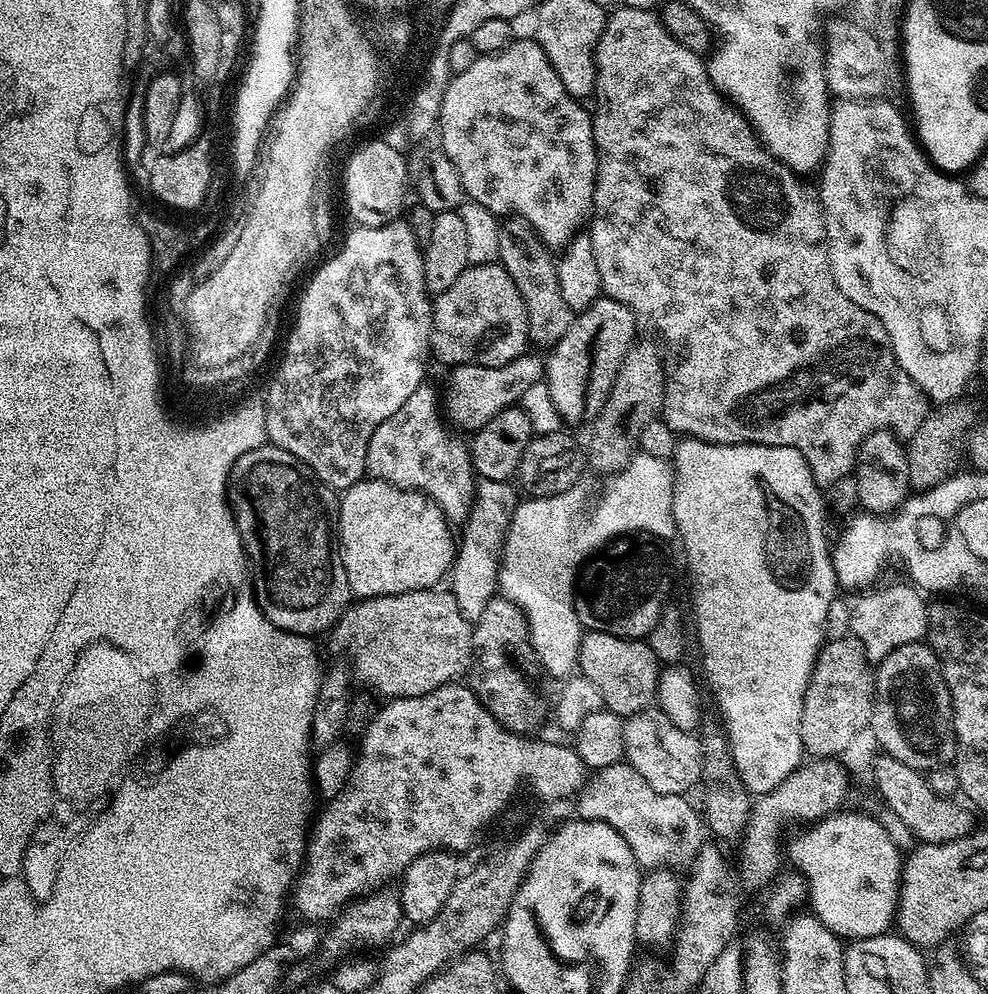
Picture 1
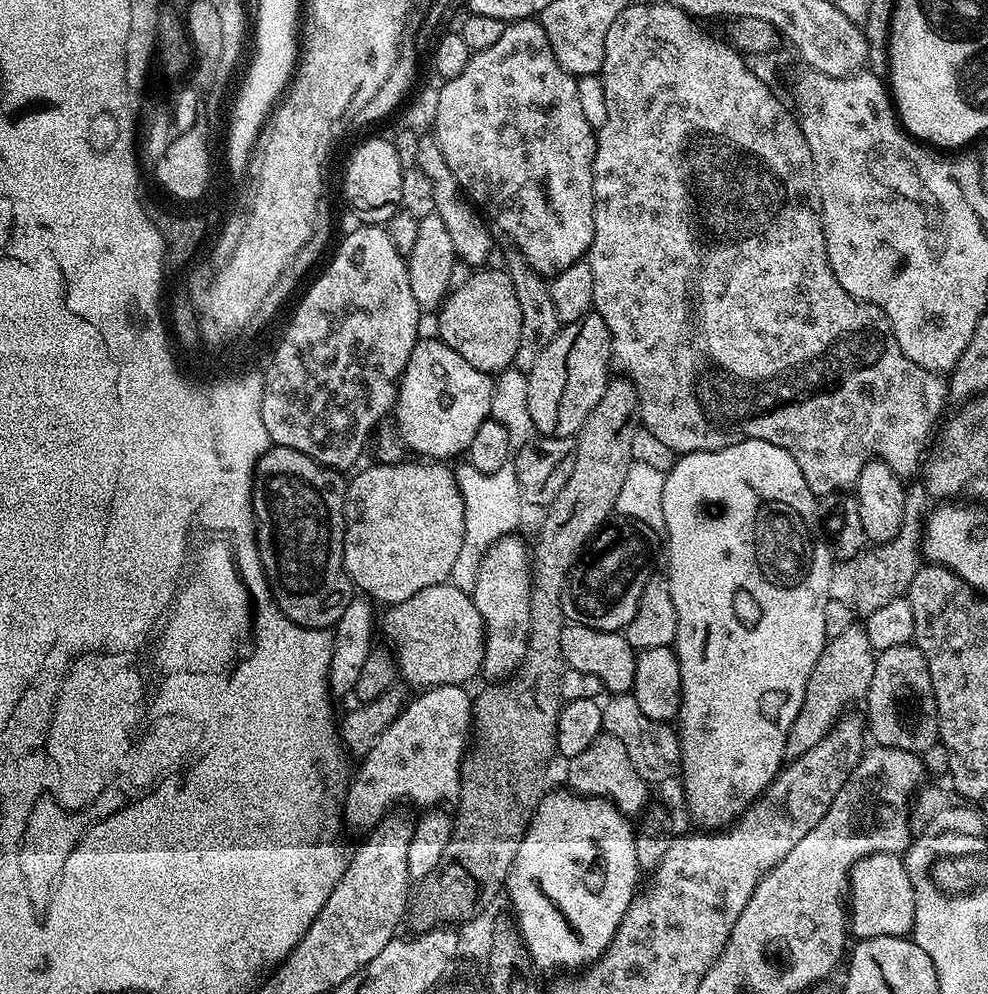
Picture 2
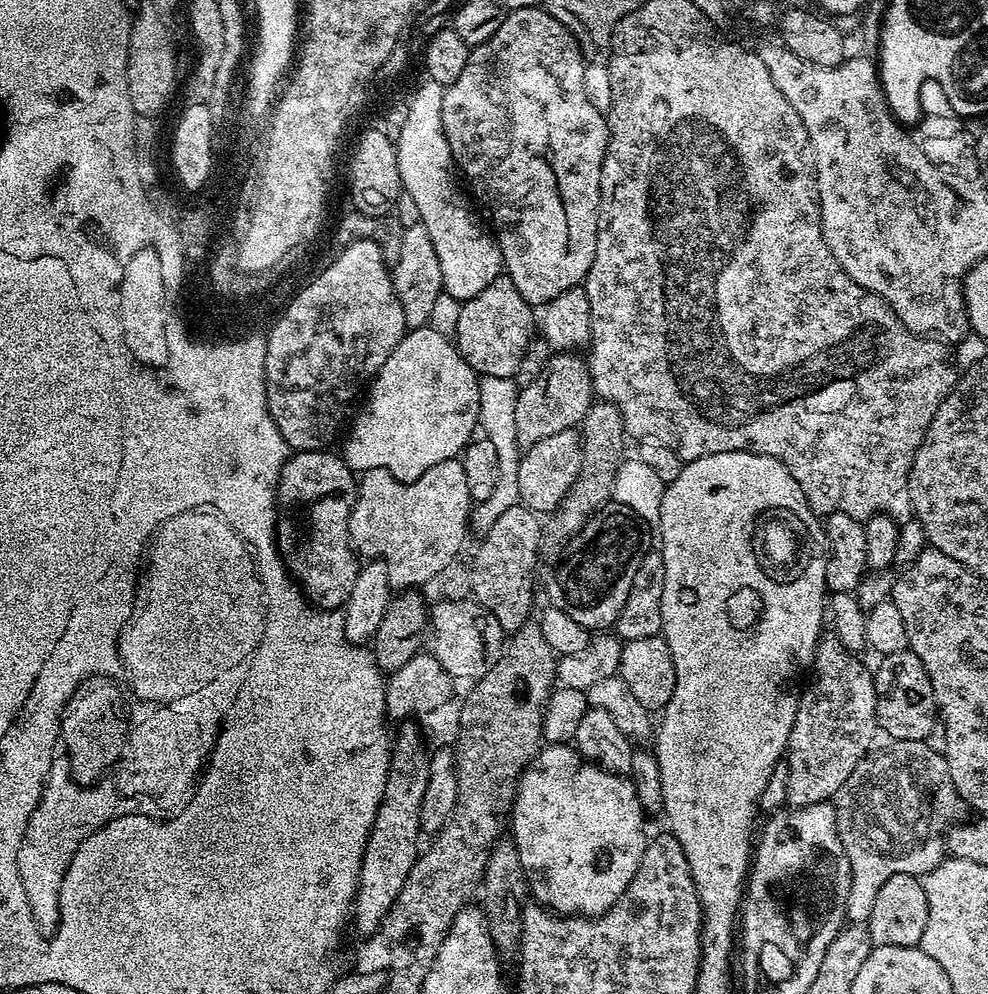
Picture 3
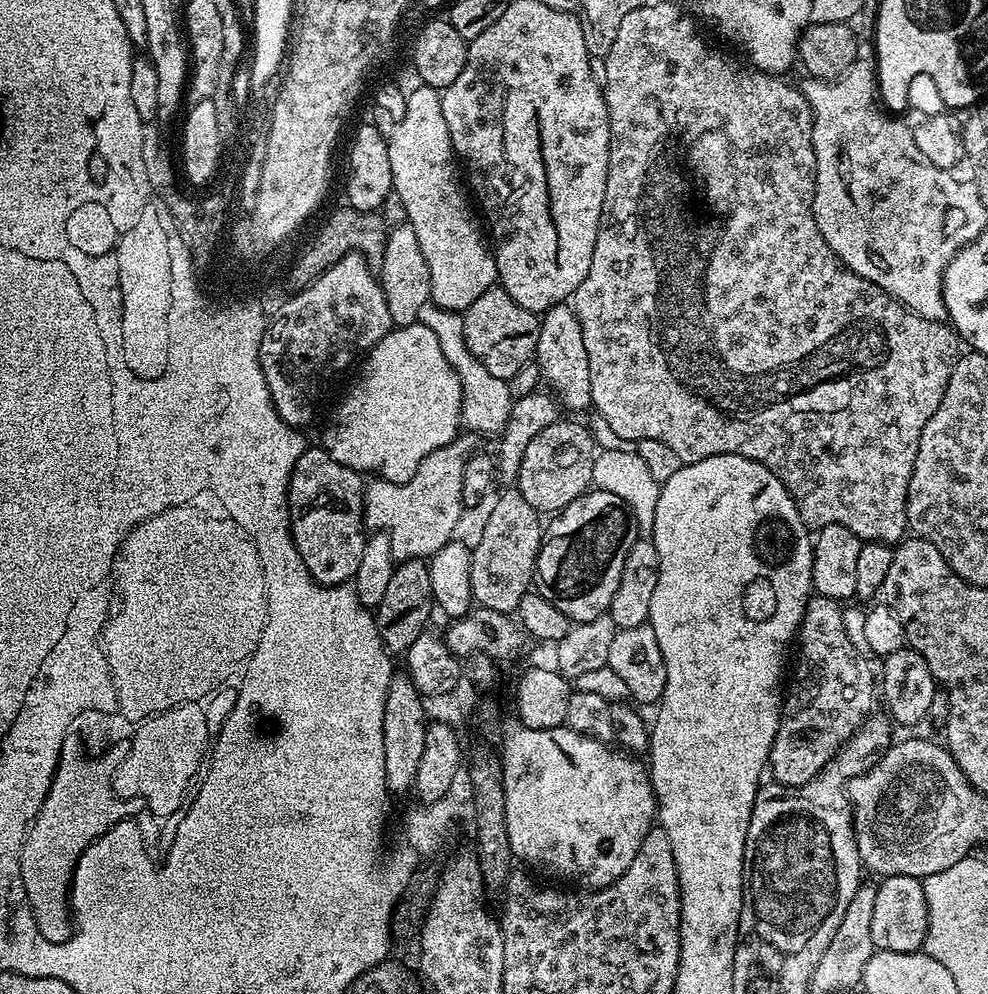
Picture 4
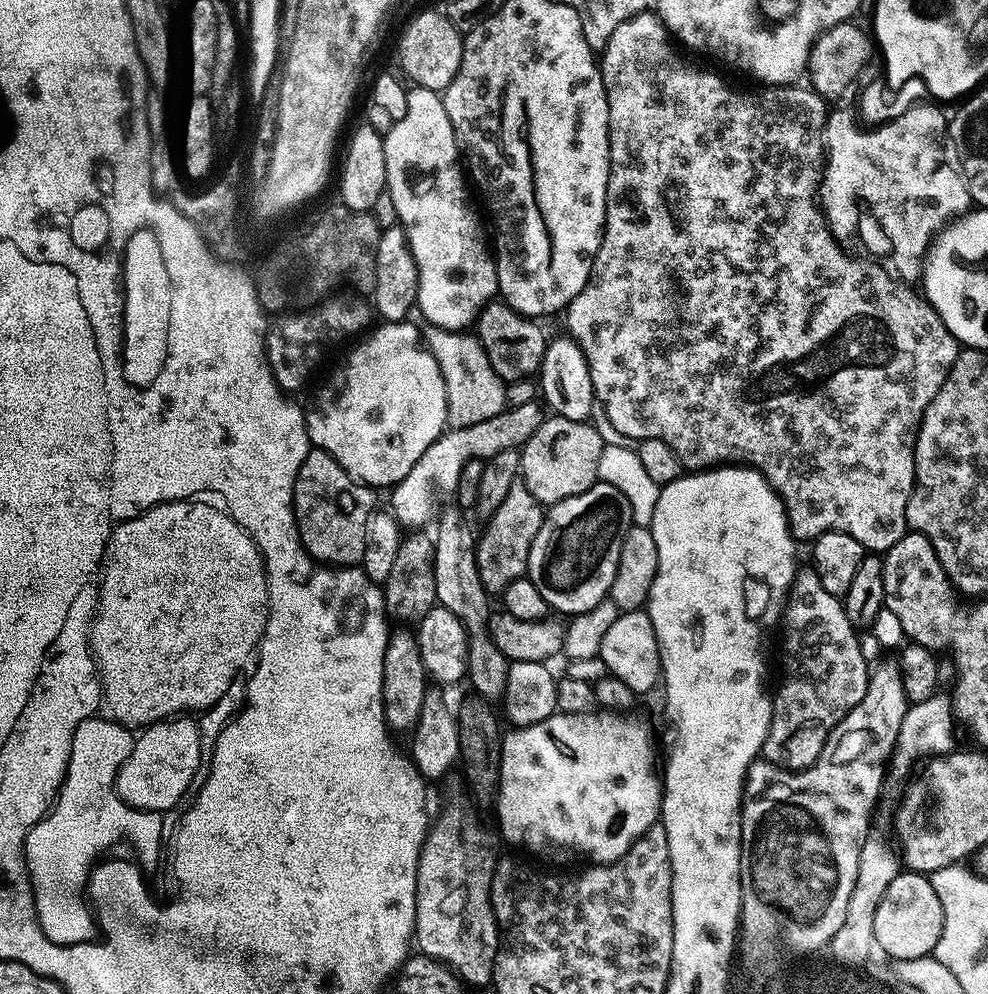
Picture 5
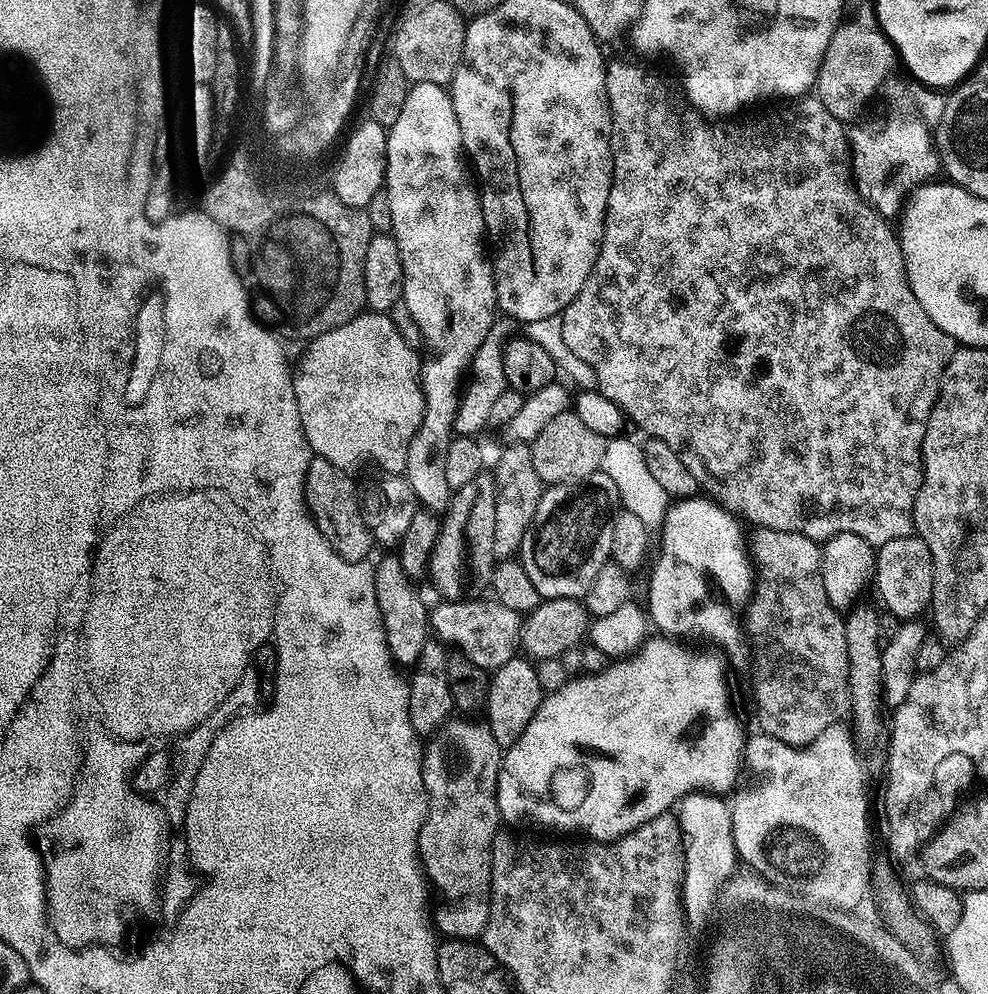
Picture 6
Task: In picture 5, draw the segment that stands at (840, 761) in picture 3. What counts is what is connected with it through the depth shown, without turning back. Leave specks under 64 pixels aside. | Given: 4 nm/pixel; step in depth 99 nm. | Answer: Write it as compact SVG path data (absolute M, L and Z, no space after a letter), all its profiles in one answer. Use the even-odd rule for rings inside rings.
M801 567L792 579L792 585L786 593L782 605L782 625L784 624L784 681L780 684L776 696L771 697L772 717L770 730L762 749L763 759L780 768L799 770L815 764L826 738L862 702L870 675L870 662L862 658L858 628L852 625L848 617L849 609L842 603L841 597L830 594L822 587L815 567Z

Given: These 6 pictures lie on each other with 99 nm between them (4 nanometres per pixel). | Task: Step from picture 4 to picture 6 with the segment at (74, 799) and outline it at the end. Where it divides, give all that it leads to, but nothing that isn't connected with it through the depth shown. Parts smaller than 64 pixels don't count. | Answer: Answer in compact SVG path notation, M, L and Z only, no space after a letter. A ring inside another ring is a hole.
M99 730L94 732L91 739L91 748L88 748L88 768L84 768L84 780L80 780L80 791L76 792L76 799L72 800L72 807L68 808L60 816L41 831L41 848L44 854L39 858L42 865L44 878L44 910L48 914L48 925L52 927L52 933L56 940L65 944L67 948L79 950L93 946L116 946L124 936L124 931L133 923L130 913L136 912L136 908L152 908L152 892L156 892L156 860L160 860L160 836L164 836L164 816L152 808L152 804L144 804L144 800L136 799L133 792L128 792L128 784L124 784L124 772L140 760L140 752L144 748L132 748L132 740L125 740L123 744L117 744L116 737L110 733Z

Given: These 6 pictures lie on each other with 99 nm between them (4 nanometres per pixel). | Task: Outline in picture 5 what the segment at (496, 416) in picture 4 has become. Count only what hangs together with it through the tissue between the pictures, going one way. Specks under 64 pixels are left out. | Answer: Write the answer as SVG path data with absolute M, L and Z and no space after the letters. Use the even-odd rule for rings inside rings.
M423 318L417 319L415 326L421 344L438 362L438 370L442 370L442 378L446 382L448 428L474 426L474 422L486 422L486 418L494 418L494 414L504 411L506 384L490 366L490 358L486 358L479 336L464 330L447 332Z

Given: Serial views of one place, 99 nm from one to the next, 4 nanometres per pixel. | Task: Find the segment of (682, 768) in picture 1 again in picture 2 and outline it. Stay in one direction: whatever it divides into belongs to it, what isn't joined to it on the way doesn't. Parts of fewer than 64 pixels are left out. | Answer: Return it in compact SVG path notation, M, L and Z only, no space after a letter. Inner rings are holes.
M612 694L607 698L608 701L600 704L604 732L618 738L618 742L626 746L626 754L639 770L640 777L655 782L655 780L668 780L675 772L677 775L682 764L677 729L659 720L646 718L646 714L642 714L638 706L636 697L631 694Z

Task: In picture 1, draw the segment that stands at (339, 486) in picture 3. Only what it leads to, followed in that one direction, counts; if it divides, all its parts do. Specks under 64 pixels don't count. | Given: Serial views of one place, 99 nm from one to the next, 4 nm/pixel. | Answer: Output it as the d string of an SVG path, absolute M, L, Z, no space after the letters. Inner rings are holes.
M265 442L256 448L251 448L246 454L237 456L232 472L228 475L228 502L232 506L232 517L237 524L240 541L244 547L246 564L250 569L250 583L256 594L256 605L262 610L263 616L270 622L274 622L274 626L299 636L316 638L319 632L327 633L333 628L342 613L350 607L350 601L353 599L352 587L348 584L346 570L342 566L340 557L340 545L336 539L337 493L322 483L301 460L294 458L294 454L286 454L286 450L276 448L271 442Z

